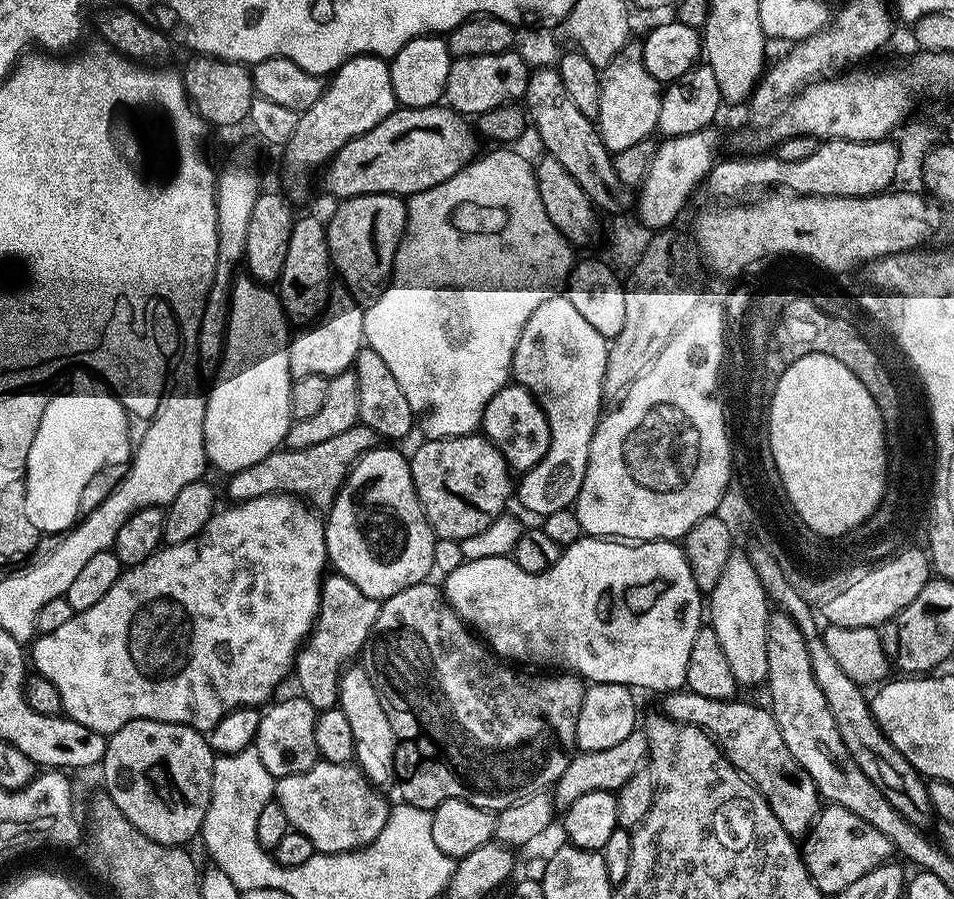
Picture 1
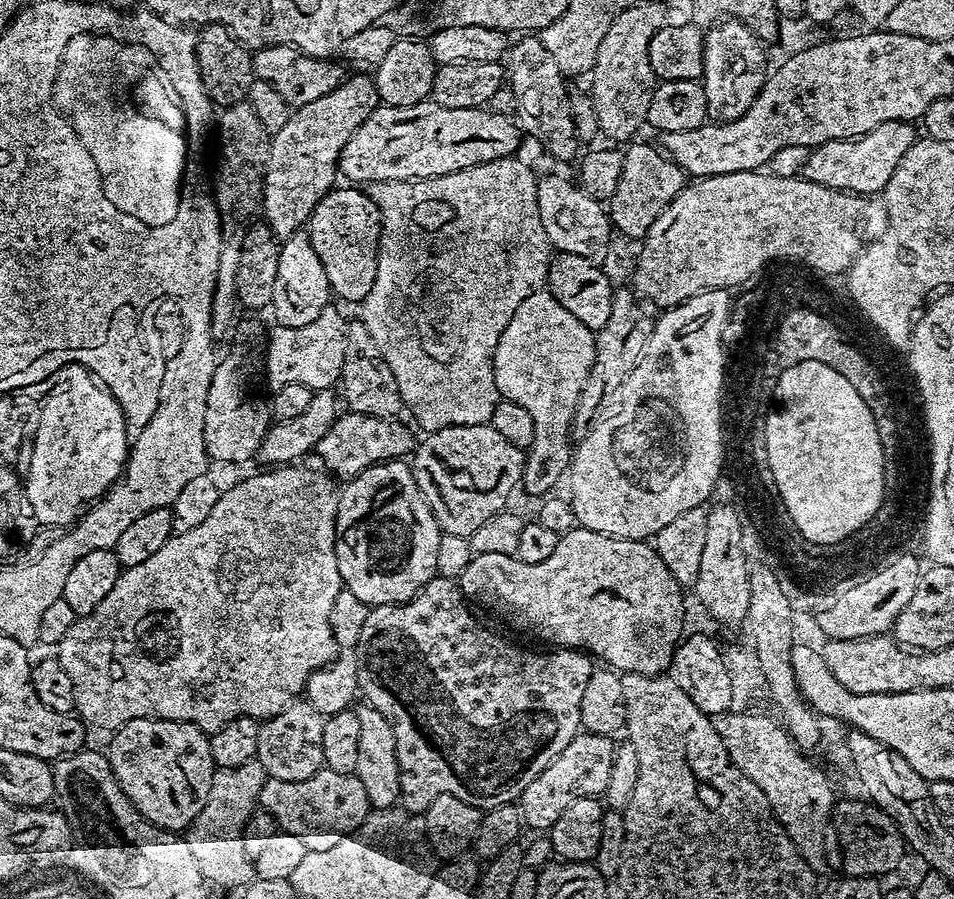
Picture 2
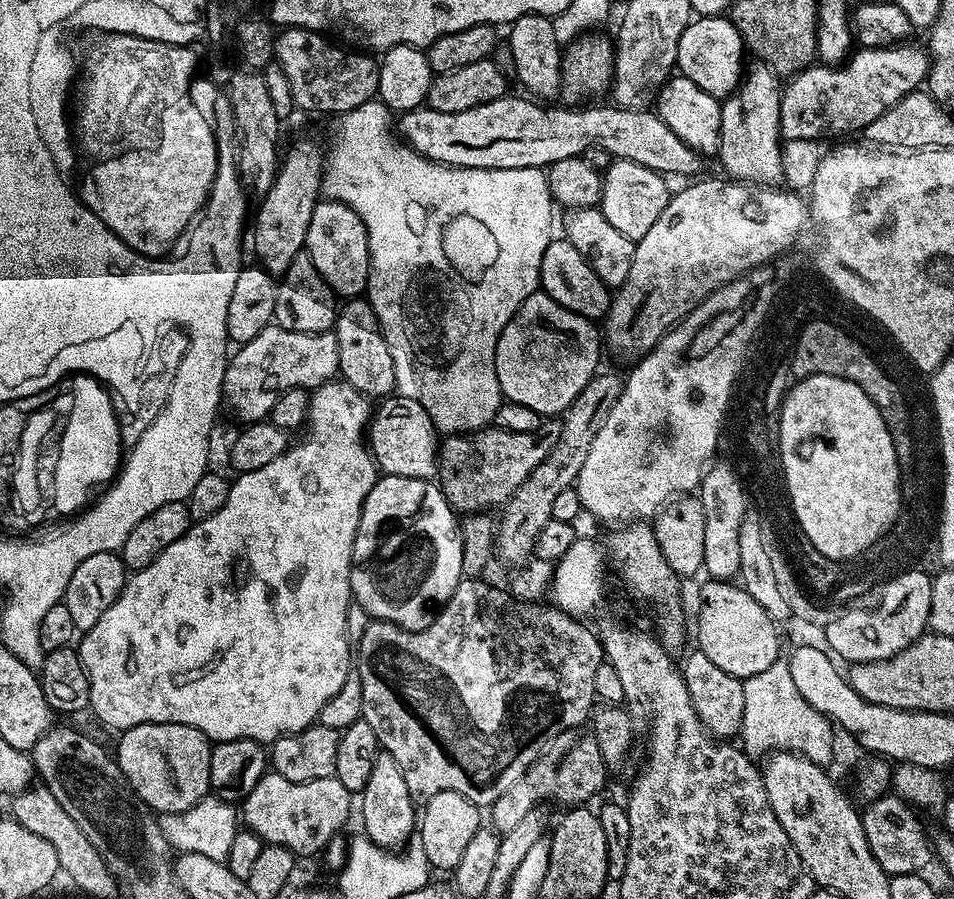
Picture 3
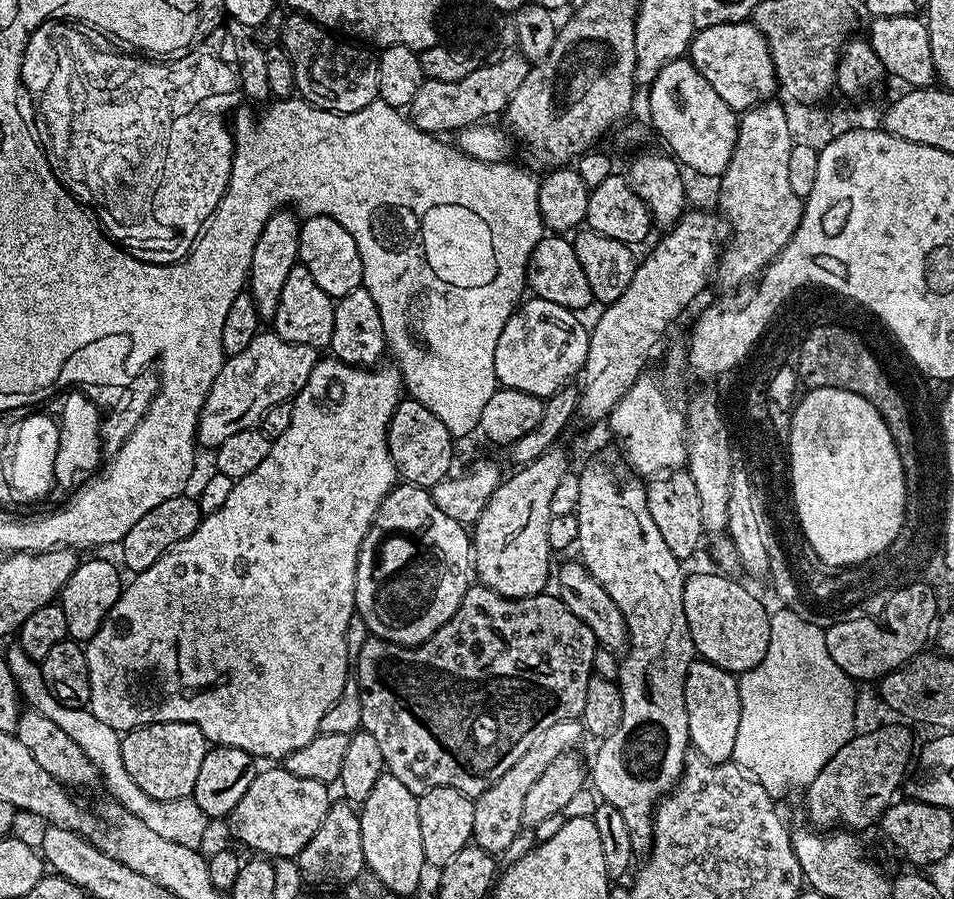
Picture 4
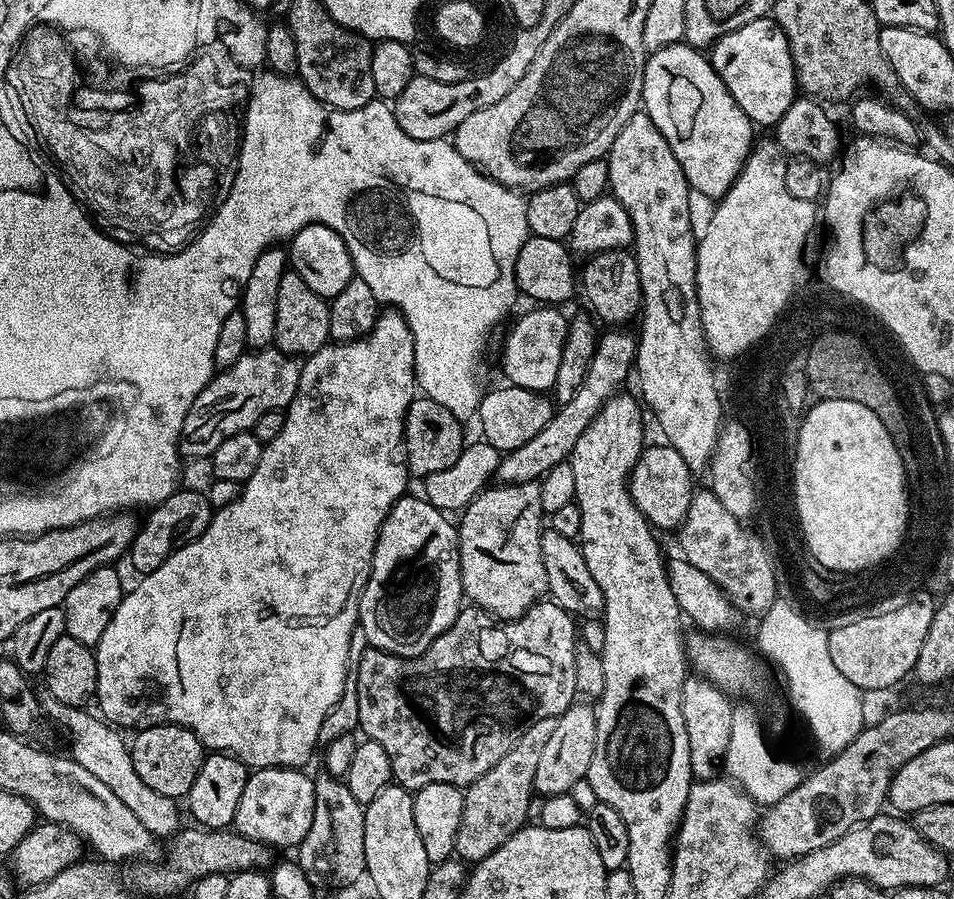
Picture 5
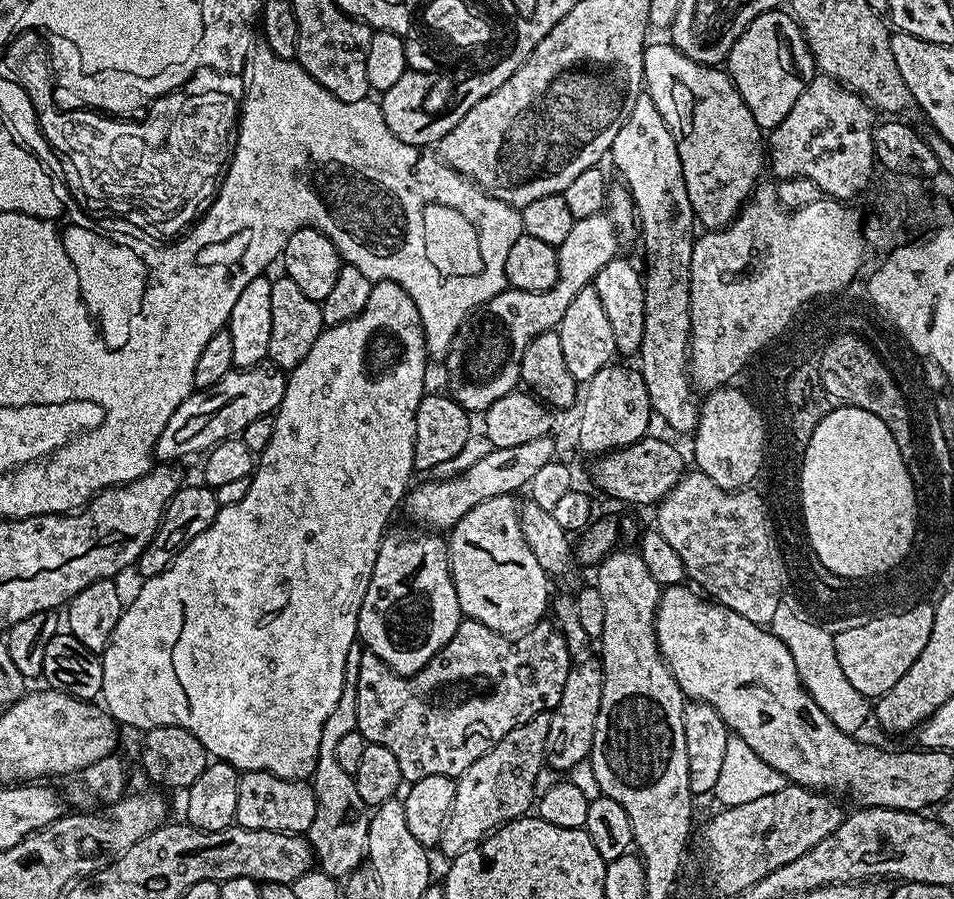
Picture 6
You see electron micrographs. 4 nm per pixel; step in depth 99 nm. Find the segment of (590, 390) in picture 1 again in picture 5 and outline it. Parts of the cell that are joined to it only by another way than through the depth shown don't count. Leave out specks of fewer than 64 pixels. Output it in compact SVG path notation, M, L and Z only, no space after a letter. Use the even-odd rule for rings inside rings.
M532 306L525 316L517 318L504 340L504 372L509 385L531 392L547 393L555 389L558 362L562 362L562 346L570 323L569 317L560 312L563 311L556 306Z

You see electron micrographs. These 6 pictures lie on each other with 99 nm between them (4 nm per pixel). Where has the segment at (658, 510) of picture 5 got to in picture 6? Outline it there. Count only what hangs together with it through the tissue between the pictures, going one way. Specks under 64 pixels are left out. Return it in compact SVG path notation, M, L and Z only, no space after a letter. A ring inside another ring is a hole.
M655 434L646 435L625 448L615 448L612 452L605 452L597 460L600 461L592 468L592 476L596 479L597 486L606 495L613 496L616 500L625 500L628 504L649 504L649 506L659 504L661 498L679 482L686 471L686 465L680 457L679 450L670 441L659 440Z

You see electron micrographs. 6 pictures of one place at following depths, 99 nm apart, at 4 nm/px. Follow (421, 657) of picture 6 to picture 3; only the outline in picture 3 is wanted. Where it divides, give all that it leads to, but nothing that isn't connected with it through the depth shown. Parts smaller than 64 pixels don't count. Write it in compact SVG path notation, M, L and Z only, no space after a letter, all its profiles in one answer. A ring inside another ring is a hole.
M381 475L377 479L376 485L366 494L366 502L362 506L362 518L358 522L358 530L354 538L354 550L352 551L352 569L350 570L350 582L352 583L352 599L358 605L361 604L372 620L385 620L391 624L396 624L400 628L405 628L411 632L422 630L430 626L433 616L438 609L447 602L454 594L454 590L459 586L463 570L463 534L461 532L461 521L457 513L444 496L439 483L432 480L419 480L418 478L402 478L401 476Z

